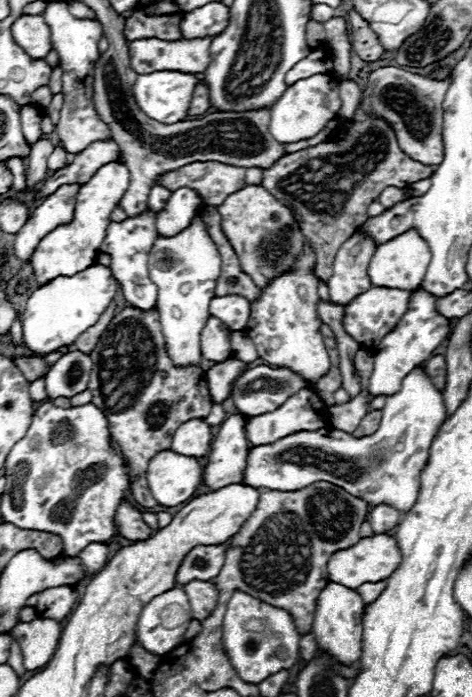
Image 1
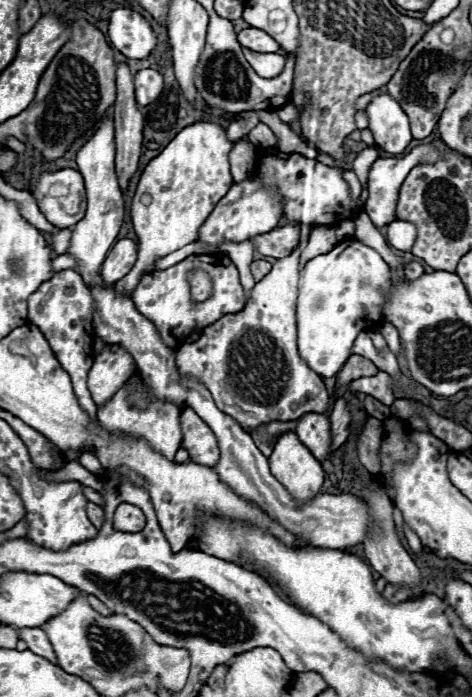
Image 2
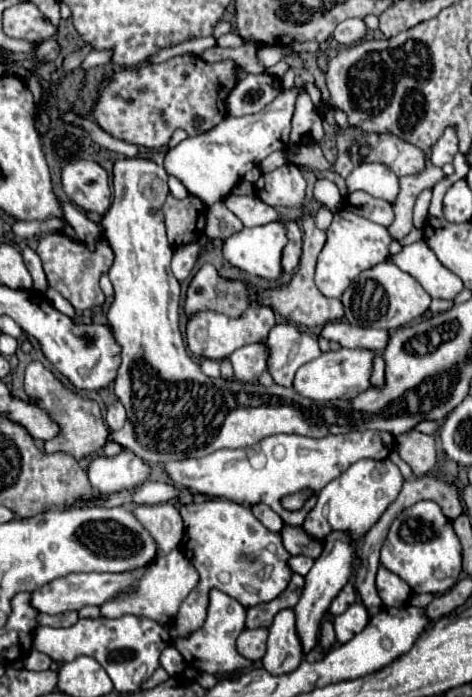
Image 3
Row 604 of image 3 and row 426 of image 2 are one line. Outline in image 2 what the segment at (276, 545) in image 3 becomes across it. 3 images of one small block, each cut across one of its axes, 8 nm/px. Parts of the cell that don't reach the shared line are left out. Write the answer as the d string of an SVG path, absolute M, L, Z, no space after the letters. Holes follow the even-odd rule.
M302 244L296 246L288 256L278 258L272 270L256 282L246 308L238 314L226 314L214 324L206 326L200 338L192 344L182 344L176 354L176 364L182 376L194 376L212 392L214 402L220 410L230 414L240 422L246 432L272 420L296 420L306 412L328 414L328 390L316 372L300 358L296 346L296 300L298 300L298 280L300 280L300 252ZM186 408L180 416L182 426L182 448L188 450L190 460L202 466L214 466L218 462L218 442L206 424L198 424L194 410Z

